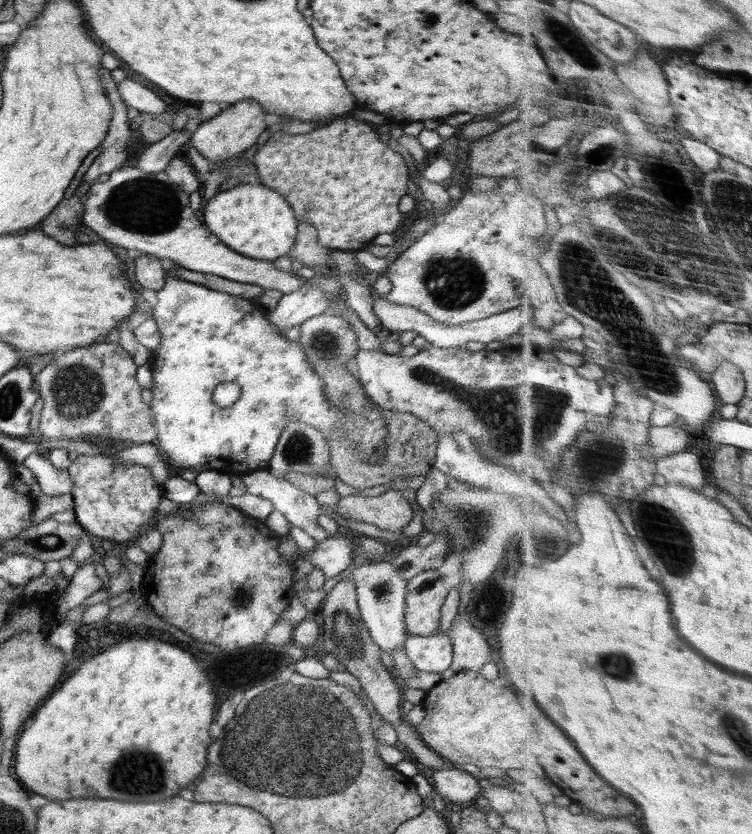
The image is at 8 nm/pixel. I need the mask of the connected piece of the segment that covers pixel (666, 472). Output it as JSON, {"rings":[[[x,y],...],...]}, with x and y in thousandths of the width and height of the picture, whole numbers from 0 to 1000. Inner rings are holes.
{"rings":[[[912,540],[884,547],[874,554],[874,558],[876,567],[891,580],[914,580],[932,588],[941,578],[934,549],[923,541]]]}

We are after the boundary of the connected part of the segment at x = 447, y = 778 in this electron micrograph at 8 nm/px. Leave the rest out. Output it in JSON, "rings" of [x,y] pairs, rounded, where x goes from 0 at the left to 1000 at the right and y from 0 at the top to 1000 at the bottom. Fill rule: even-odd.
{"rings":[[[613,920],[578,924],[572,933],[585,956],[602,963],[625,965],[641,952],[636,933]]]}

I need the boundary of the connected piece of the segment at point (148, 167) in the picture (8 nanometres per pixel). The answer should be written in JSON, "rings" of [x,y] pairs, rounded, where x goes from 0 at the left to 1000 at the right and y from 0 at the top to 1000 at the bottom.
{"rings":[[[229,157],[207,171],[202,171],[185,186],[184,197],[173,194],[173,200],[186,200],[198,207],[218,206],[226,192],[251,170],[251,164],[239,157]]]}

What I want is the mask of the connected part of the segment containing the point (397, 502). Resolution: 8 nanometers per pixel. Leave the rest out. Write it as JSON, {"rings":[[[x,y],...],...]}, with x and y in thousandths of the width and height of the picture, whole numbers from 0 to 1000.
{"rings":[[[513,588],[511,591],[487,596],[476,591],[451,596],[448,614],[459,622],[489,626],[505,633],[533,639],[551,618],[548,608],[533,589]]]}

